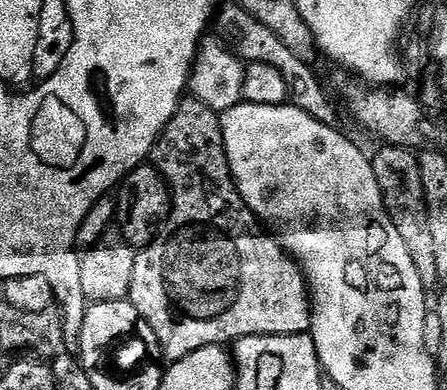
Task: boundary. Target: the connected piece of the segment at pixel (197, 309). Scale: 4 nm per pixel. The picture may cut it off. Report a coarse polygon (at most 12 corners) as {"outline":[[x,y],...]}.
{"outline":[[184,97],[149,162],[171,212],[127,298],[164,359],[308,333],[299,263]]}

